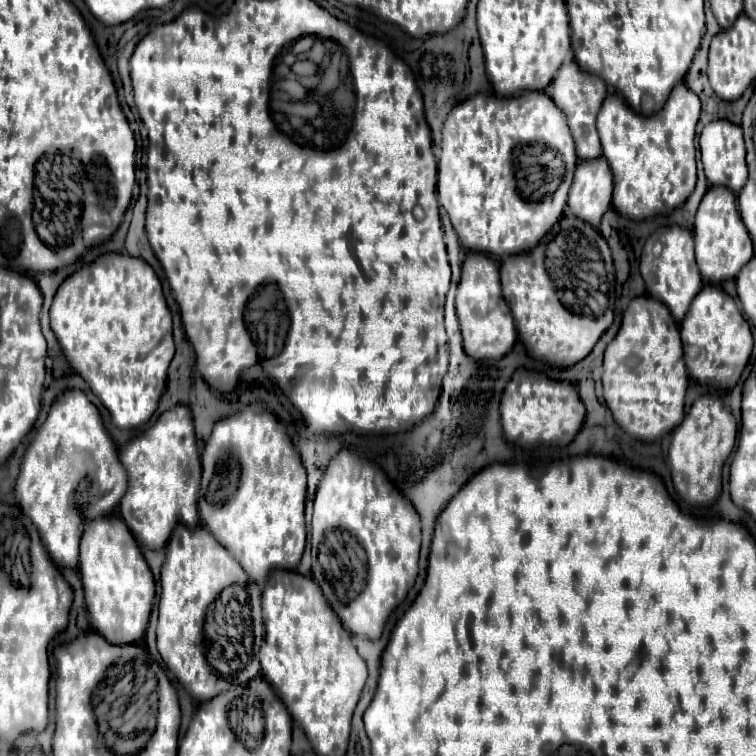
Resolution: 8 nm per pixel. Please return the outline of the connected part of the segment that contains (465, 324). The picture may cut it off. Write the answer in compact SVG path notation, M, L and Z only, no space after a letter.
M470 251L462 263L462 279L456 293L456 313L460 321L460 331L464 339L464 351L474 359L500 359L504 357L514 341L516 327L510 313L510 307L504 303L498 263L490 255L480 255Z

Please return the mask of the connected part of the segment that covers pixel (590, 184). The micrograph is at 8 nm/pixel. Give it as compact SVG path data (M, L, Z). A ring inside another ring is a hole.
M604 157L592 159L592 163L576 165L574 183L568 193L568 209L572 215L584 219L592 227L600 225L612 199L612 171Z

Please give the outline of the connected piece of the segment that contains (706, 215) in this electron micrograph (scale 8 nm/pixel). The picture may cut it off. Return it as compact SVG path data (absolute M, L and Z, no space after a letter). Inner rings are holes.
M710 187L700 201L694 221L694 241L696 241L696 263L704 281L720 283L724 279L734 279L742 265L746 265L754 255L754 243L750 235L746 237L746 227L740 219L736 207L736 195L728 187Z

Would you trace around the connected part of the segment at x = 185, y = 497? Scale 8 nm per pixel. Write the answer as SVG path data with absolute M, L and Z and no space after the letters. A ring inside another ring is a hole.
M174 405L158 421L122 447L120 461L128 471L128 489L120 501L120 513L142 547L160 549L166 545L176 523L196 527L196 493L200 487L200 455L196 447L194 421L186 405Z

